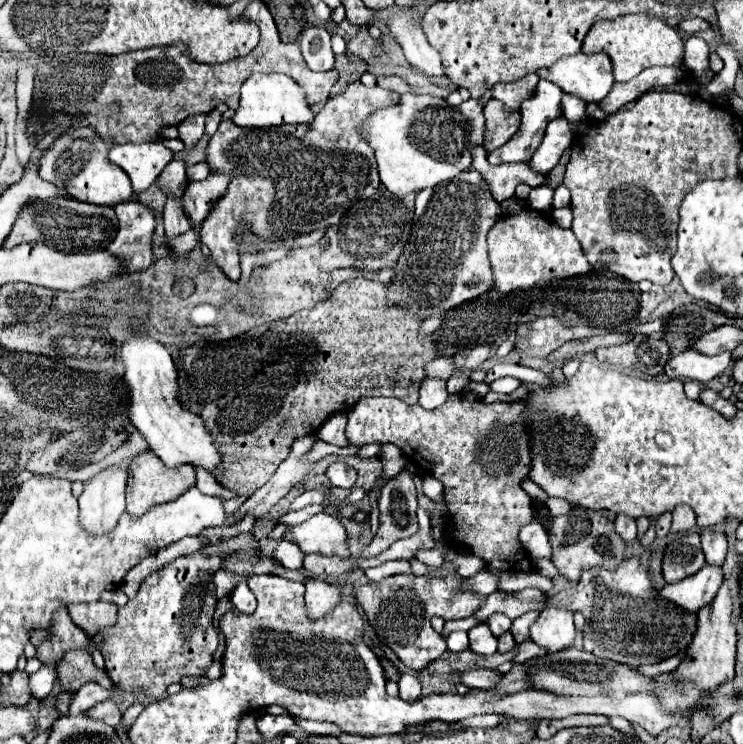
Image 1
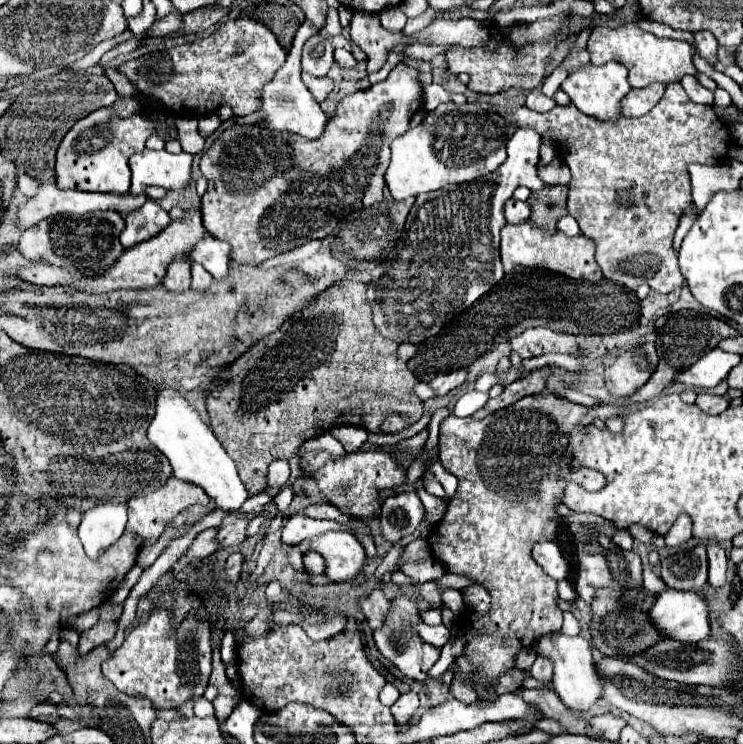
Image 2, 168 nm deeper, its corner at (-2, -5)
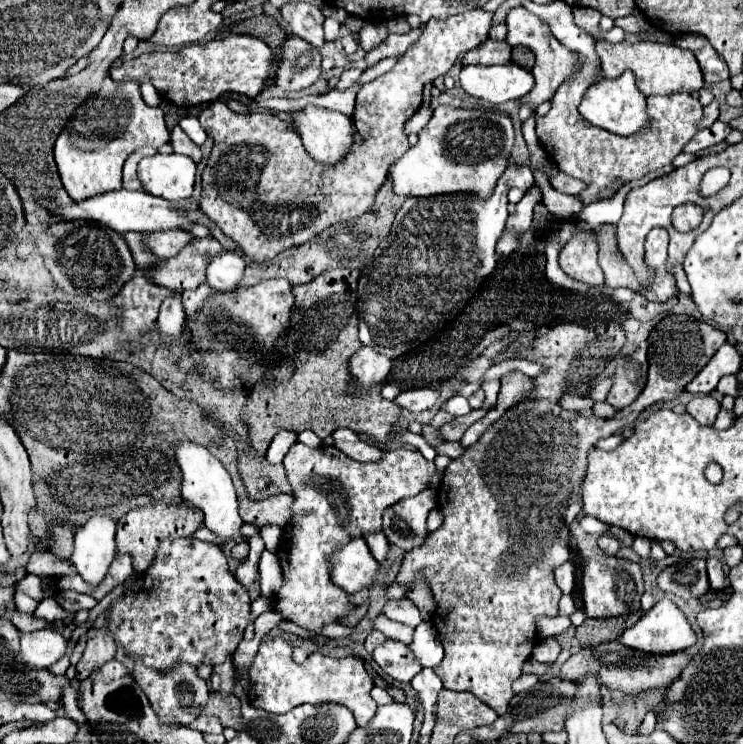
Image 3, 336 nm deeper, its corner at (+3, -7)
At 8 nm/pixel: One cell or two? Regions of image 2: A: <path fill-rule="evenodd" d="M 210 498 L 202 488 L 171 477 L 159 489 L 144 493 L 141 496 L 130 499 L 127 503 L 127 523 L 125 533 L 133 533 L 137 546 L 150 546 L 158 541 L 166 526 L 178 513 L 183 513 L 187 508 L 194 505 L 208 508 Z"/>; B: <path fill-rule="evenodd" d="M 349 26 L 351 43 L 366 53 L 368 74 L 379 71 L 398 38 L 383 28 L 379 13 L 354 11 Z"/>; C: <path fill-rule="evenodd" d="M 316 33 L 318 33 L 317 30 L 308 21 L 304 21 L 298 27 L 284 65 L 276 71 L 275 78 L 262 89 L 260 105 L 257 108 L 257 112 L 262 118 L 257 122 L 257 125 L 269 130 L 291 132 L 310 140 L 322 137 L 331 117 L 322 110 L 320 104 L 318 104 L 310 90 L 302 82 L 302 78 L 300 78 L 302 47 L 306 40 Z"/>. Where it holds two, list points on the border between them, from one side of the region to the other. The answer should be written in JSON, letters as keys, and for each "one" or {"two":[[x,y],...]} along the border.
{"A":"one","B":"one","C":"one"}

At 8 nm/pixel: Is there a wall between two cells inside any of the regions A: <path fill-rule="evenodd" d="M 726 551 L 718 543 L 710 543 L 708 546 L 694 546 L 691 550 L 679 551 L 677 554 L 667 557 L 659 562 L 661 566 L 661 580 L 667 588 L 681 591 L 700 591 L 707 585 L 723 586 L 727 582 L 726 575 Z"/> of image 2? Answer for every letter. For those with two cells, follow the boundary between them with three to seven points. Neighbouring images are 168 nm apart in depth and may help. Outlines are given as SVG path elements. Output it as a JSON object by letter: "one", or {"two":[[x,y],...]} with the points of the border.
{"A":{"two":[[707,546],[707,565],[707,584]]}}

